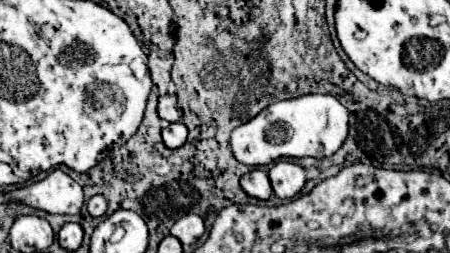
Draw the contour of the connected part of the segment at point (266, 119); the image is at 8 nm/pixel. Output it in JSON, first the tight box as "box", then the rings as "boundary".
{"box":[230,95,348,165],"boundary":[[[302,95],[296,99],[270,103],[254,119],[238,125],[232,131],[230,147],[232,147],[234,157],[242,165],[270,165],[280,157],[316,157],[316,159],[330,157],[342,147],[346,135],[348,135],[348,109],[336,97],[332,97],[332,95]]]}

